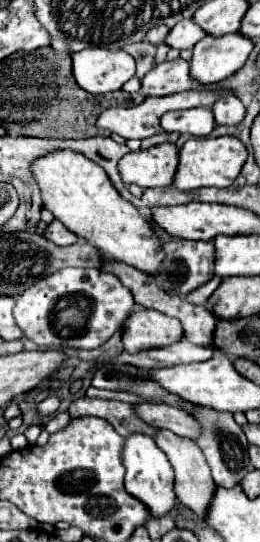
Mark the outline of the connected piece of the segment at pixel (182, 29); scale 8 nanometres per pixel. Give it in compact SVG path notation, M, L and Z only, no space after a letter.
M189 18L189 20L181 20L179 24L175 24L175 28L169 32L169 36L165 38L165 42L171 48L183 50L183 48L193 48L201 38L205 38L207 34L197 28L197 24Z

